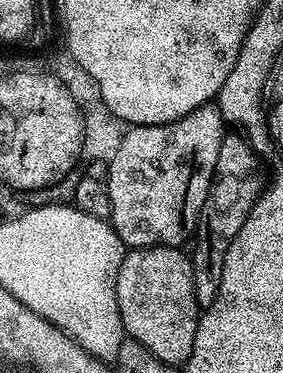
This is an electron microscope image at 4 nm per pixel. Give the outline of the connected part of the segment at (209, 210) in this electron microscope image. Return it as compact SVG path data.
M226 132L219 147L219 159L215 163L213 182L209 184L209 194L197 217L195 238L191 260L193 263L193 282L197 292L197 304L207 307L219 291L219 279L223 279L223 259L231 239L243 227L247 215L255 203L263 196L267 188L265 169L262 158L253 150L253 146L240 132Z

